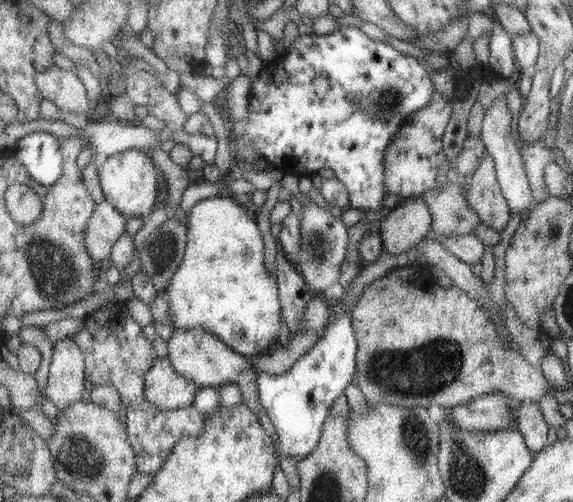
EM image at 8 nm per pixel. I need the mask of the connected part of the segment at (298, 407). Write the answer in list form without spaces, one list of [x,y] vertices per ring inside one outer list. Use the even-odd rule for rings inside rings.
[[[352,304],[339,310],[325,328],[321,340],[287,374],[274,376],[259,372],[259,399],[273,423],[284,458],[300,462],[312,454],[319,446],[324,423],[330,417],[334,402],[356,381],[359,341],[353,324],[354,307]]]

